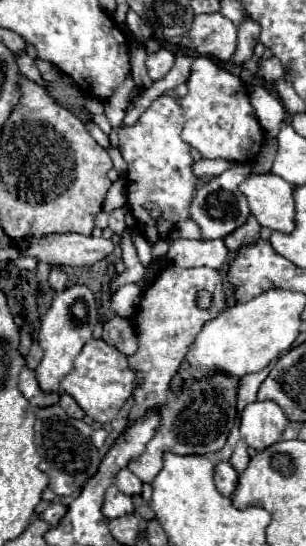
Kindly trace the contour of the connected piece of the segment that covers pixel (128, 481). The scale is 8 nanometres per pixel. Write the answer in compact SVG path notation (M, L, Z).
M121 469L117 473L115 487L125 495L139 495L141 493L141 481L129 469Z

